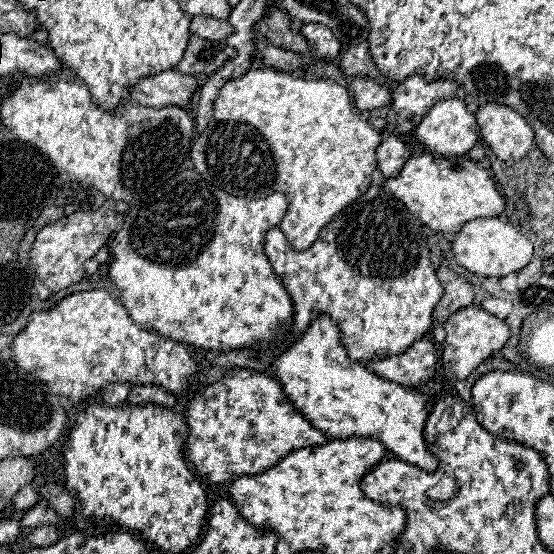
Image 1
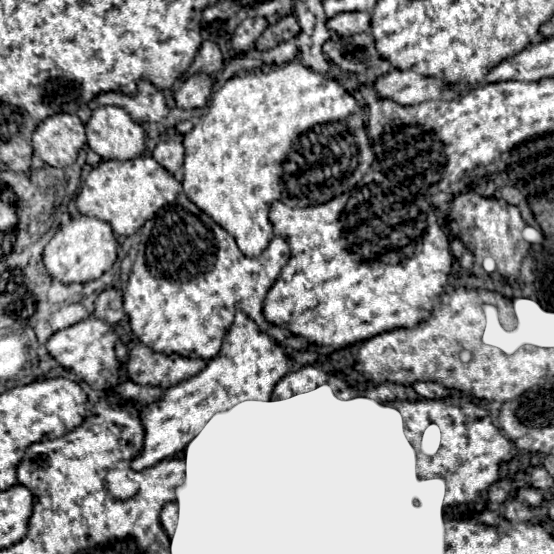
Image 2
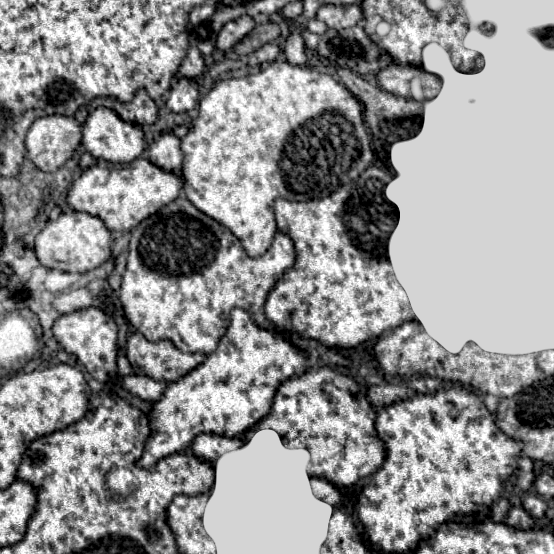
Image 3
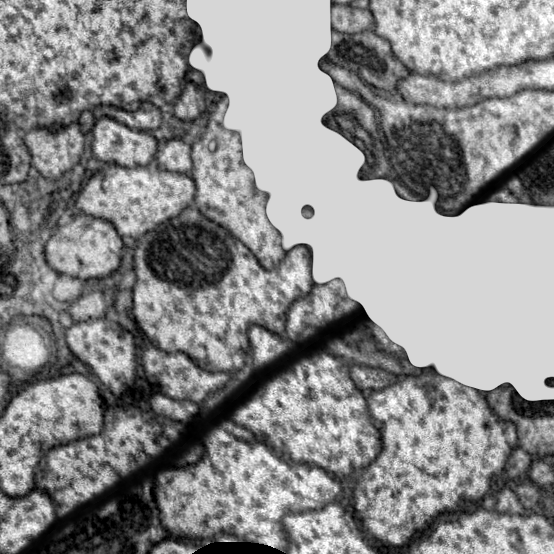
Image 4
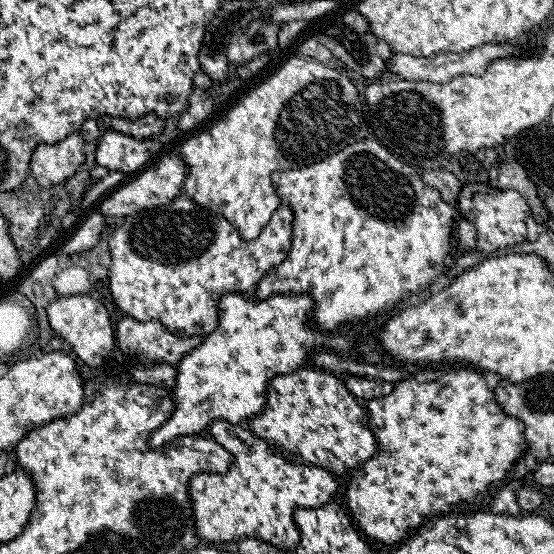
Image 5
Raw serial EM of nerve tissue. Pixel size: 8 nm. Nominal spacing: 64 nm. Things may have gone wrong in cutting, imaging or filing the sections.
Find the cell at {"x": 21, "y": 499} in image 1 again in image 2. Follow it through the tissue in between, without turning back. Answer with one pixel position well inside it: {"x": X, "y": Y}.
{"x": 540, "y": 479}

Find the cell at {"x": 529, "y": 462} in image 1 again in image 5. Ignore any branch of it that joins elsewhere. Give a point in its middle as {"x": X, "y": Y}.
{"x": 112, "y": 517}

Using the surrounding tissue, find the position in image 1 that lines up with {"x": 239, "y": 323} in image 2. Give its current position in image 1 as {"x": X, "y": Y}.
{"x": 318, "y": 323}

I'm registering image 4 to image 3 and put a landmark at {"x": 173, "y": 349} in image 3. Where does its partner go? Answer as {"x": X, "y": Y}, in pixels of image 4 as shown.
{"x": 191, "y": 369}

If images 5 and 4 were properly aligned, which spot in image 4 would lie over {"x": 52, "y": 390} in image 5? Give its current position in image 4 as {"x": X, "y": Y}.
{"x": 74, "y": 408}

